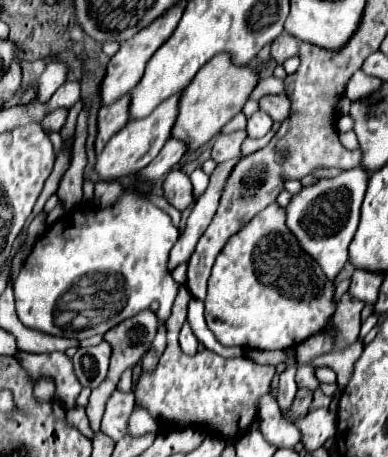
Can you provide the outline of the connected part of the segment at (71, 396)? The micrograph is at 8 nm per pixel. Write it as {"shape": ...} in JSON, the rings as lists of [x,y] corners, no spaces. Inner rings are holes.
{"shape":[[[18,352],[16,354],[18,362],[26,368],[30,378],[40,378],[40,376],[50,376],[56,382],[56,400],[64,408],[72,408],[78,395],[82,390],[82,384],[78,382],[72,360],[62,354],[62,352],[52,352],[52,354],[26,354]]]}

